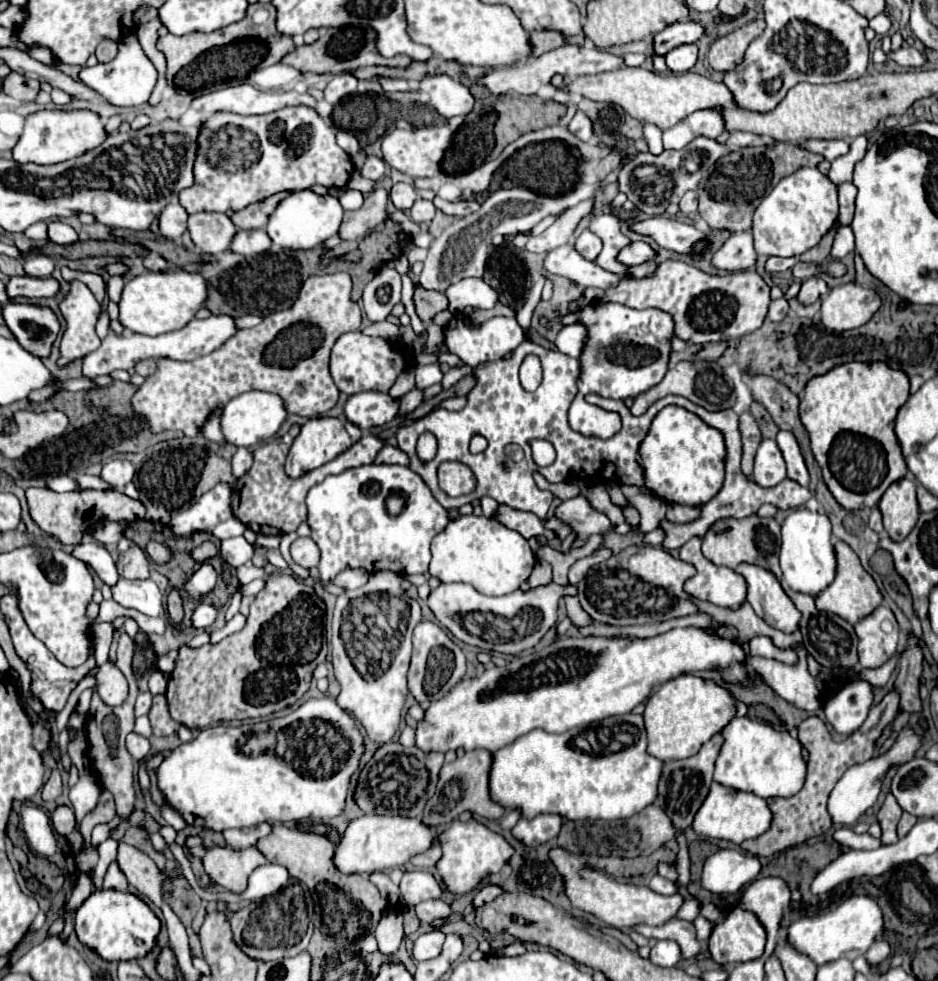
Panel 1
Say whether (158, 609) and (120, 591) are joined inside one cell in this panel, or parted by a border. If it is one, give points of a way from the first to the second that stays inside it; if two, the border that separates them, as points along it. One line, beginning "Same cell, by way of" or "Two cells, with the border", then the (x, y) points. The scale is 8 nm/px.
Same cell, by way of (139, 602)

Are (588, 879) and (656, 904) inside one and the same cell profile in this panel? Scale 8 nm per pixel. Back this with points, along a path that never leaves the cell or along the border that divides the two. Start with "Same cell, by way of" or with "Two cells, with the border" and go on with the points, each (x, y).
Same cell, by way of (615, 889), (646, 912)

